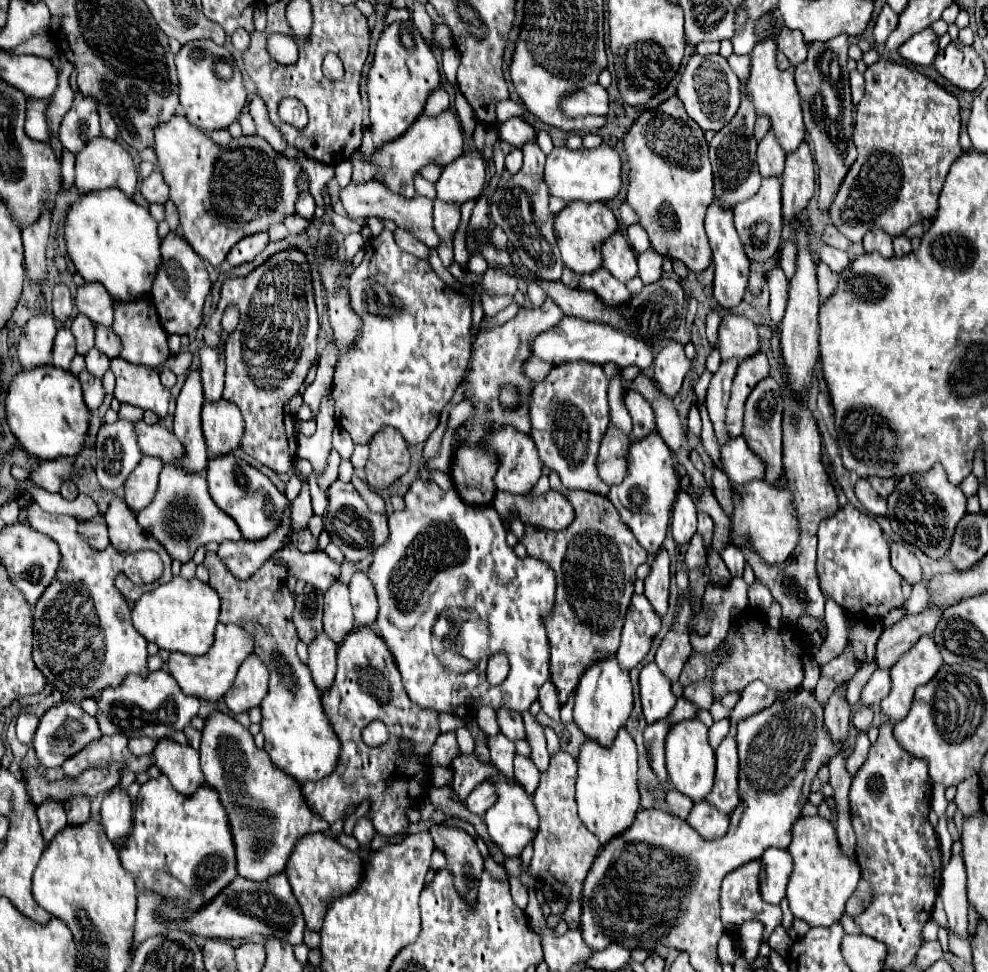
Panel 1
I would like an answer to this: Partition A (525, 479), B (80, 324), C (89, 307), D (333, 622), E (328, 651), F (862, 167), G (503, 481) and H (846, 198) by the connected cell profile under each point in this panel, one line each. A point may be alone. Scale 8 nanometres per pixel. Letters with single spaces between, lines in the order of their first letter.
A G
B
C
D
E
F H

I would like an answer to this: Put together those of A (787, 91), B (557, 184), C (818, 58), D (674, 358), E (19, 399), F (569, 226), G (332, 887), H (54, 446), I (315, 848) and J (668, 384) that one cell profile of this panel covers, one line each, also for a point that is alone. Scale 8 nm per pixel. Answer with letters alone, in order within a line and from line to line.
A
B
C
D J
E H
F
G I

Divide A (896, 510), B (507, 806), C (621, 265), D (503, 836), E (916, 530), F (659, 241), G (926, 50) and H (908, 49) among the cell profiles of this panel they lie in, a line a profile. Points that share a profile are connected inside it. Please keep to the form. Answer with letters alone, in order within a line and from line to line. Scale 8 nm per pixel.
A E
B D
C
F
G H

